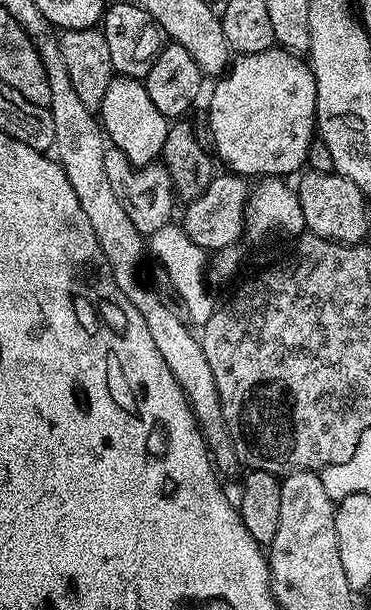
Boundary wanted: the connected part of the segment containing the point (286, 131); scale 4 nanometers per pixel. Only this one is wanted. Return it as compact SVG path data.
M280 47L246 53L214 85L209 97L211 149L216 160L233 172L230 174L281 179L284 173L296 174L306 164L309 145L315 140L317 100L313 73L298 54Z

